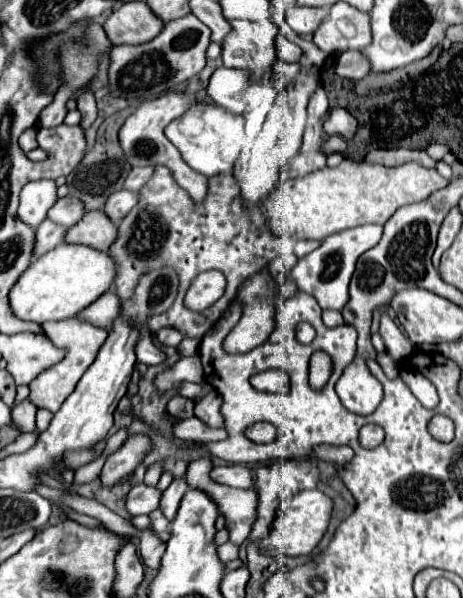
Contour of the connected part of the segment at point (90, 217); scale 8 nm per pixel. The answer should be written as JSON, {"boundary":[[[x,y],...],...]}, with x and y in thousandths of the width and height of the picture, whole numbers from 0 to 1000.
{"boundary":[[[186,355],[168,375],[160,375],[143,388],[147,408],[186,408],[194,415],[212,415],[216,421],[229,421],[238,408],[251,401],[255,381],[242,368],[225,361],[225,355]]]}

